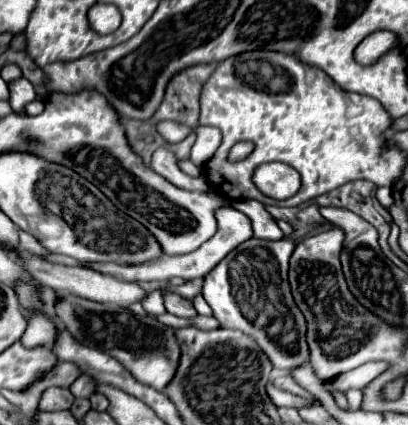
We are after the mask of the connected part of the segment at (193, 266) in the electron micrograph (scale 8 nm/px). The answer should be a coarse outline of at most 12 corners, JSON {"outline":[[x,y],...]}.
{"outline":[[238,209],[216,211],[218,231],[188,255],[138,265],[80,263],[124,281],[196,279],[252,237]]}

